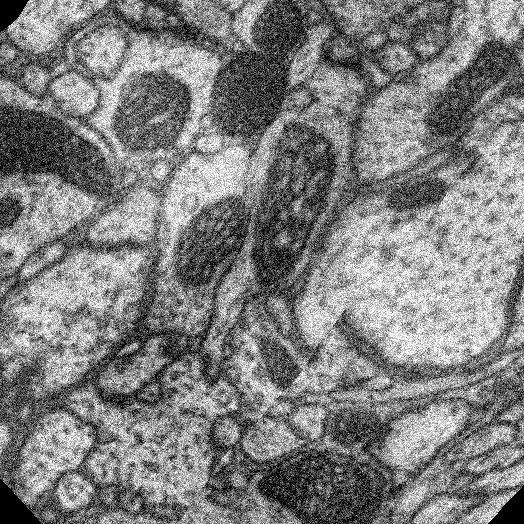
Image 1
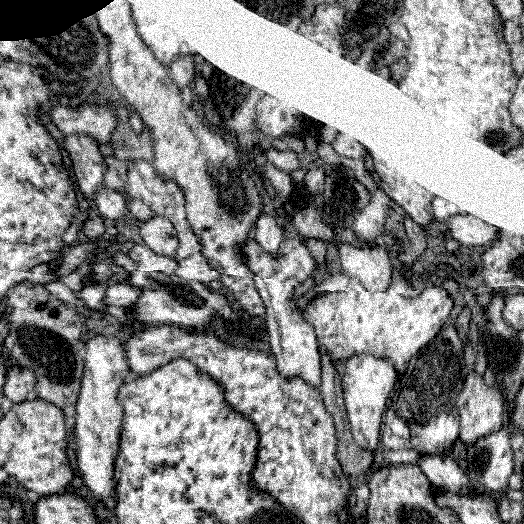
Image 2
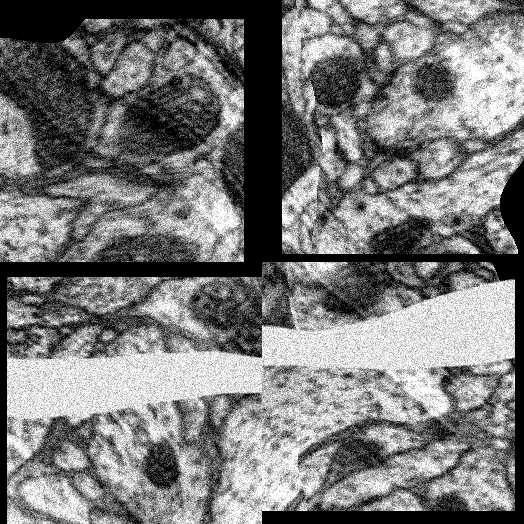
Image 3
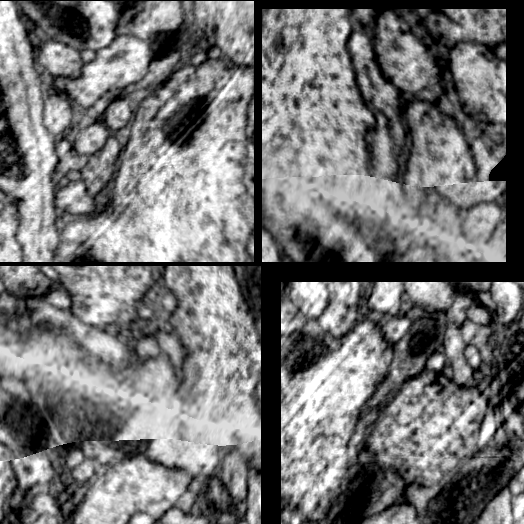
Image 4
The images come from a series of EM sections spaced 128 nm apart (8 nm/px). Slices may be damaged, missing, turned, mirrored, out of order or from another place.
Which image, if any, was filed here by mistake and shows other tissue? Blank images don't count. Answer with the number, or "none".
none

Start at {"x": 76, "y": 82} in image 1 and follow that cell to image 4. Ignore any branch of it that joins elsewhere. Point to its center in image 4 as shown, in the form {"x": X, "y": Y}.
{"x": 309, "y": 290}

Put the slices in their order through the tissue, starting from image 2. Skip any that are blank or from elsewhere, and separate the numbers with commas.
2, 4, 3, 1

